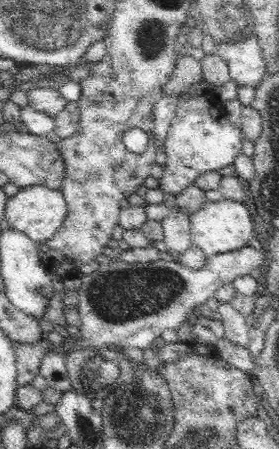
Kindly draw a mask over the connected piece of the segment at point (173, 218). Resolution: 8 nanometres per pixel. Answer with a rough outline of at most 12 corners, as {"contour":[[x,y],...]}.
{"contour":[[177,205],[159,221],[174,261],[192,245],[190,216]]}

